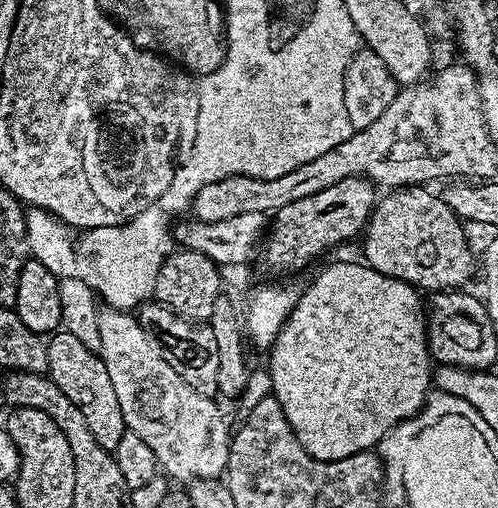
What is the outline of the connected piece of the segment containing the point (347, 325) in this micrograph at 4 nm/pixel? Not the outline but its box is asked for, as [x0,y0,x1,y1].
[268,261,432,462]

